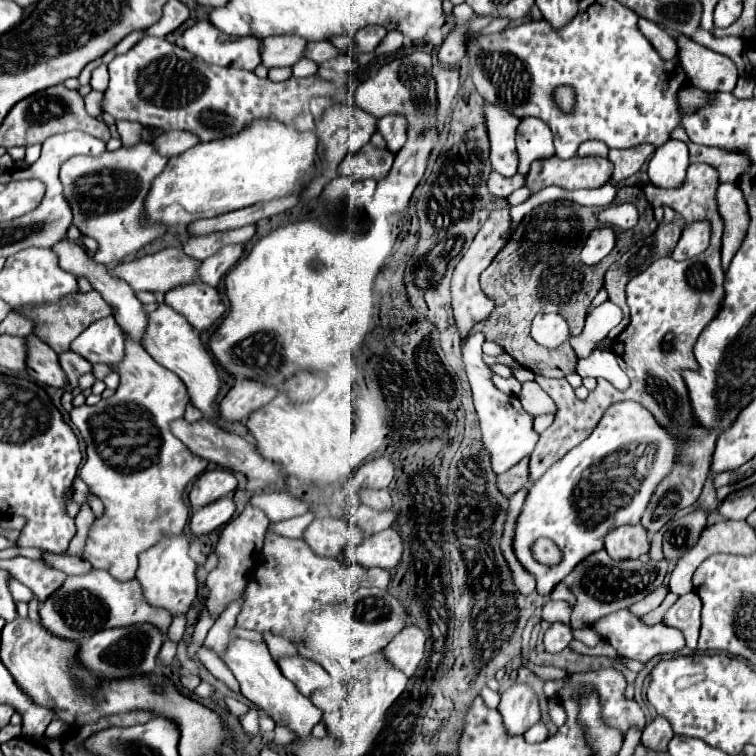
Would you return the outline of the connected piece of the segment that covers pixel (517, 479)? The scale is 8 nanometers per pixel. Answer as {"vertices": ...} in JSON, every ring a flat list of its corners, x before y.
{"vertices":[[528,458,520,460,520,464,512,466,508,472,496,476,496,486,500,488,500,494,508,498,516,494,520,488,524,488,526,482,528,482]]}

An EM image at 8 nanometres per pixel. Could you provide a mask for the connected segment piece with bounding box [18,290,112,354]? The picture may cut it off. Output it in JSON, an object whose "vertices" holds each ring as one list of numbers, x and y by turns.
{"vertices":[[90,290,86,294,74,292,74,294,64,296,64,300,58,300,56,304,44,304,44,308,32,308,32,312,18,312,18,314,30,318,34,322,34,332,40,336,40,340,44,340,50,348,54,348,56,354,62,354,70,348,70,342,78,334,82,334,94,320,100,320,112,314,112,310,104,302,104,298,100,298,98,292]]}

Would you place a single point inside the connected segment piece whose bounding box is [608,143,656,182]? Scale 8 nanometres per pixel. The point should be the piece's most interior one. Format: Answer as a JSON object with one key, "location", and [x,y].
{"location":[626,162]}

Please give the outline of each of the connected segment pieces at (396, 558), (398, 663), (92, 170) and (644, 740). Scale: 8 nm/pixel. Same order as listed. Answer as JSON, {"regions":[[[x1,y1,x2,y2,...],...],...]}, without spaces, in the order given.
{"regions":[[[394,528,364,538,358,546,344,550,344,560,364,568,394,568,402,558,402,538]],[[406,626,394,640,382,650,382,656,408,678,416,672,422,656,424,656,426,636,416,626]],[[140,142,132,148,118,148,100,156,74,156,62,164,60,180,72,208,72,224,76,224,84,236,98,242,96,262,116,266,128,254,138,252,164,234,164,228,146,224,140,216,146,192,152,180,164,170,166,162,168,158,160,156,152,144]],[[658,716,656,720,652,720,652,724,648,724,644,728,640,744,644,744,644,748,654,748,654,752,666,752,672,736,674,736,674,732,668,726,668,720]]]}

